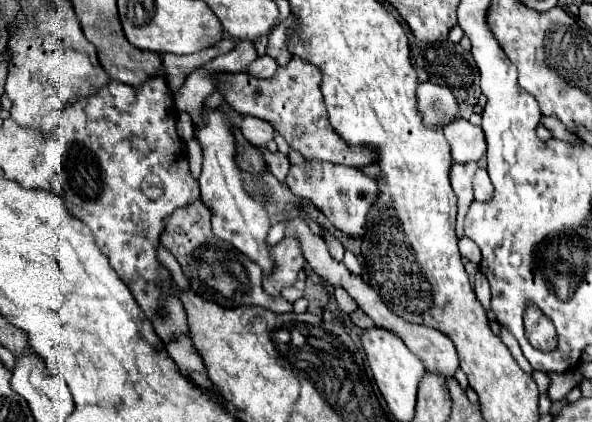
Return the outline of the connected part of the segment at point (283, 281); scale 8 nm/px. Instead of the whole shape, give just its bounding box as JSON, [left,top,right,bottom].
[262,238,304,294]

